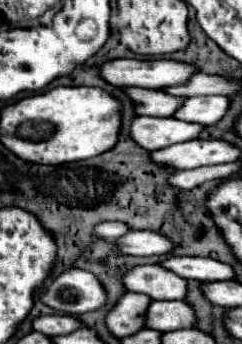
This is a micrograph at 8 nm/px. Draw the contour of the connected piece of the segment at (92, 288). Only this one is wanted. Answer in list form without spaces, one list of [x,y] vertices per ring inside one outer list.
[[[71,268],[53,278],[51,286],[41,292],[41,300],[65,314],[85,314],[107,304],[107,290],[95,274]]]

